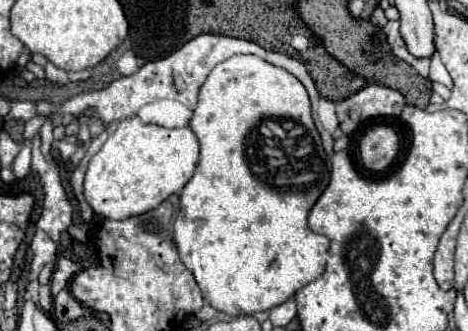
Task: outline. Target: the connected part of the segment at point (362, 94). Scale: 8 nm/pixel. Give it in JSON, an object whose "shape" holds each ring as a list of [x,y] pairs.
{"shape":[[[366,85],[352,97],[340,101],[336,105],[336,113],[340,119],[340,129],[344,135],[354,133],[354,129],[372,117],[398,117],[404,109],[406,101],[402,93],[382,87],[382,85]]]}

